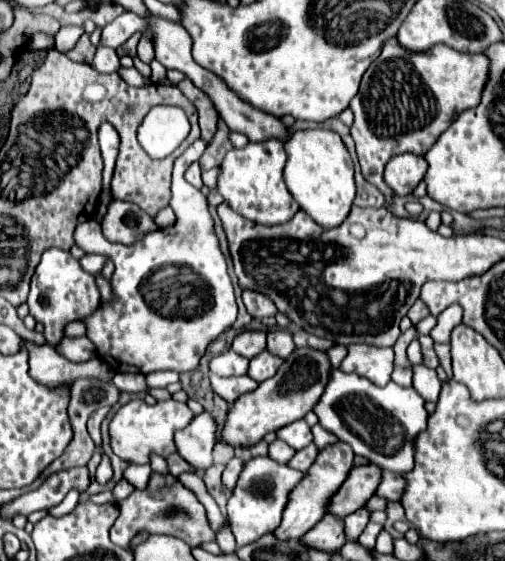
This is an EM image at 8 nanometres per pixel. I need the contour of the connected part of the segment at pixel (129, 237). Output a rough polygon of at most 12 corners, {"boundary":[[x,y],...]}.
{"boundary":[[114,199],[102,219],[112,243],[132,245],[156,223],[138,205]]}

